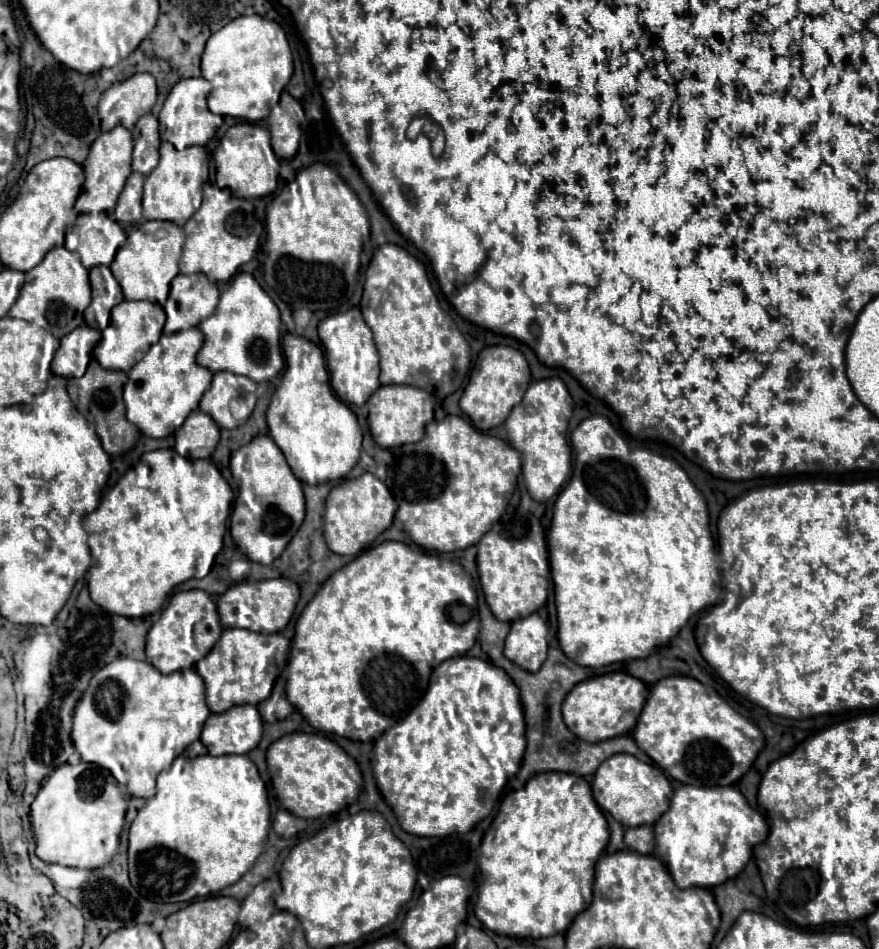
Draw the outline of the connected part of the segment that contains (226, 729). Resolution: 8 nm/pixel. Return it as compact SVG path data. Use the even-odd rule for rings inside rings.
M234 705L224 713L212 713L202 729L200 741L208 747L210 755L228 755L228 753L248 753L262 739L262 717L254 705Z

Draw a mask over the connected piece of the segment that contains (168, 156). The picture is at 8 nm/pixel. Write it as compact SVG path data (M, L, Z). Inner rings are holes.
M170 143L160 145L160 161L156 169L144 179L142 195L142 215L144 219L166 219L176 225L184 225L202 203L204 185L204 165L208 163L208 153L204 147L186 147L184 151L174 149Z

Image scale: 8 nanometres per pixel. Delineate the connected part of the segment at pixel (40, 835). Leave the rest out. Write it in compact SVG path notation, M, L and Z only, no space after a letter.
M62 765L44 779L30 811L36 855L44 863L98 869L114 857L124 827L126 799L110 771L92 765Z

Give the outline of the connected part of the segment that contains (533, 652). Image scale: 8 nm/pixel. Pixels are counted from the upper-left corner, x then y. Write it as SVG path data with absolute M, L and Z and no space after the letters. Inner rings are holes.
M536 613L524 619L516 619L506 637L504 655L522 669L534 673L546 661L546 651L548 651L546 637L548 637L548 627Z

